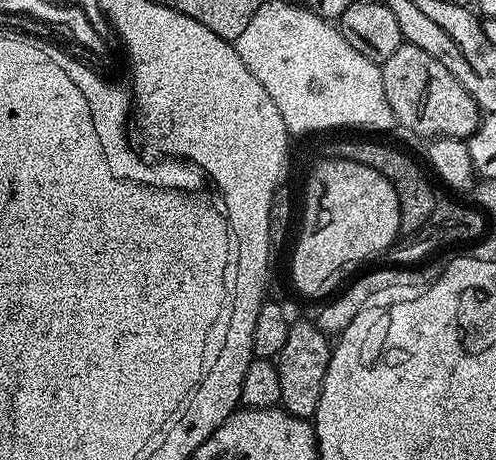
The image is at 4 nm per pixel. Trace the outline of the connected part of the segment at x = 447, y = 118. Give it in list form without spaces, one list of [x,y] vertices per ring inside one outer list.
[[[403,43],[392,55],[381,62],[381,66],[384,95],[394,112],[394,120],[399,126],[403,125],[408,132],[415,133],[418,137],[426,137],[425,139],[436,137],[469,139],[478,130],[480,110],[476,99],[472,99],[472,95],[458,82],[456,75],[452,75],[452,71],[448,71],[444,63],[432,59],[428,51],[420,51],[420,47]]]

